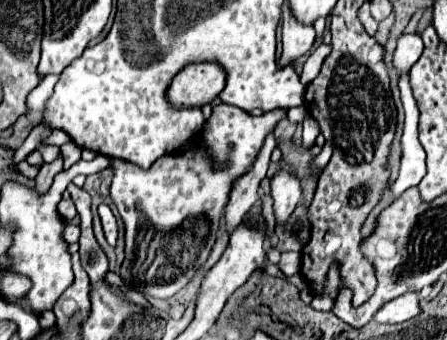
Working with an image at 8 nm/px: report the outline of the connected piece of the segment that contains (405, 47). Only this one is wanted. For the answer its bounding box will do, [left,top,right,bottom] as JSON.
[393,33,423,69]

